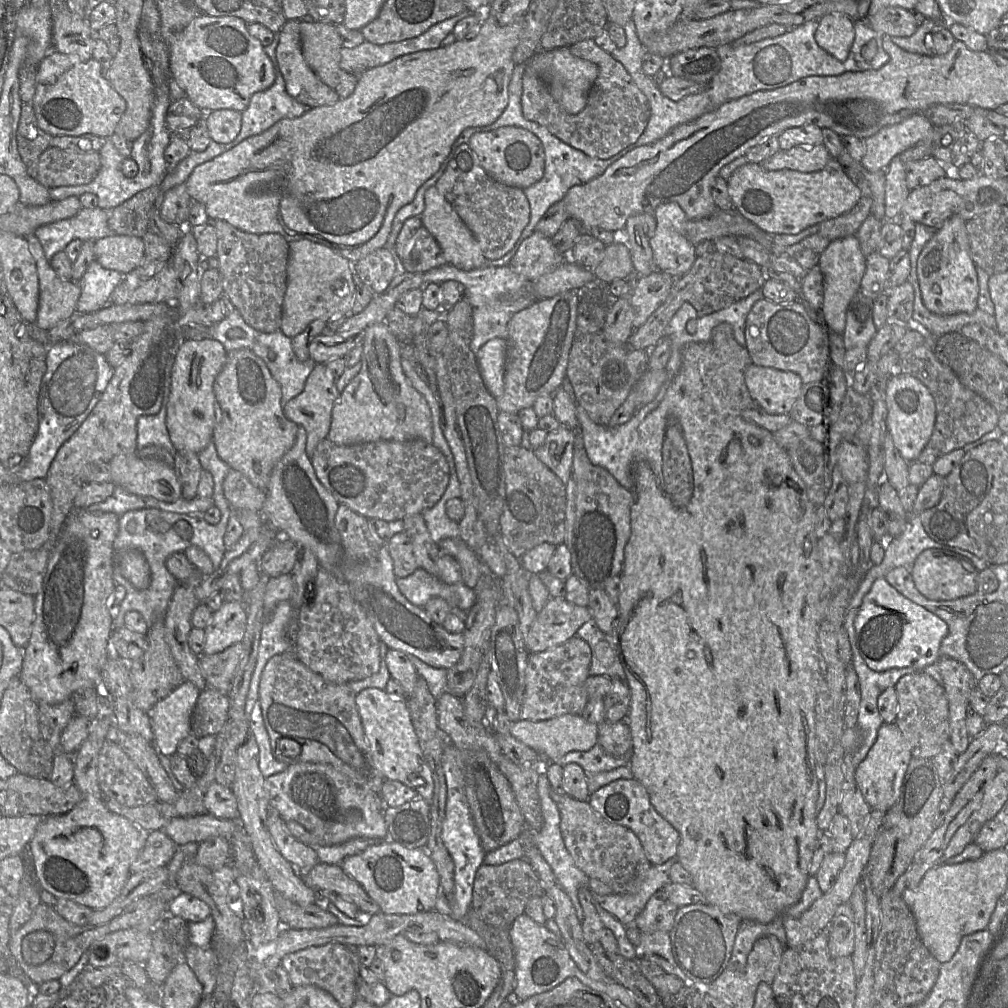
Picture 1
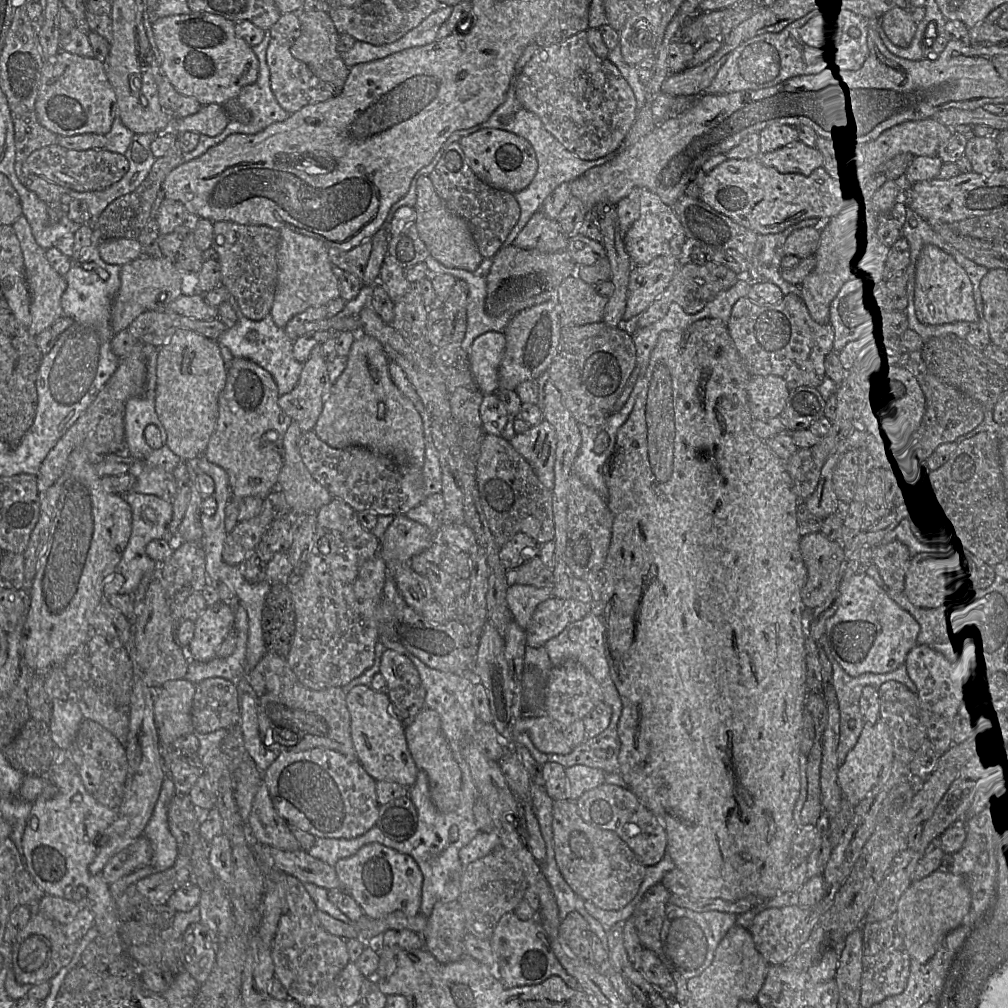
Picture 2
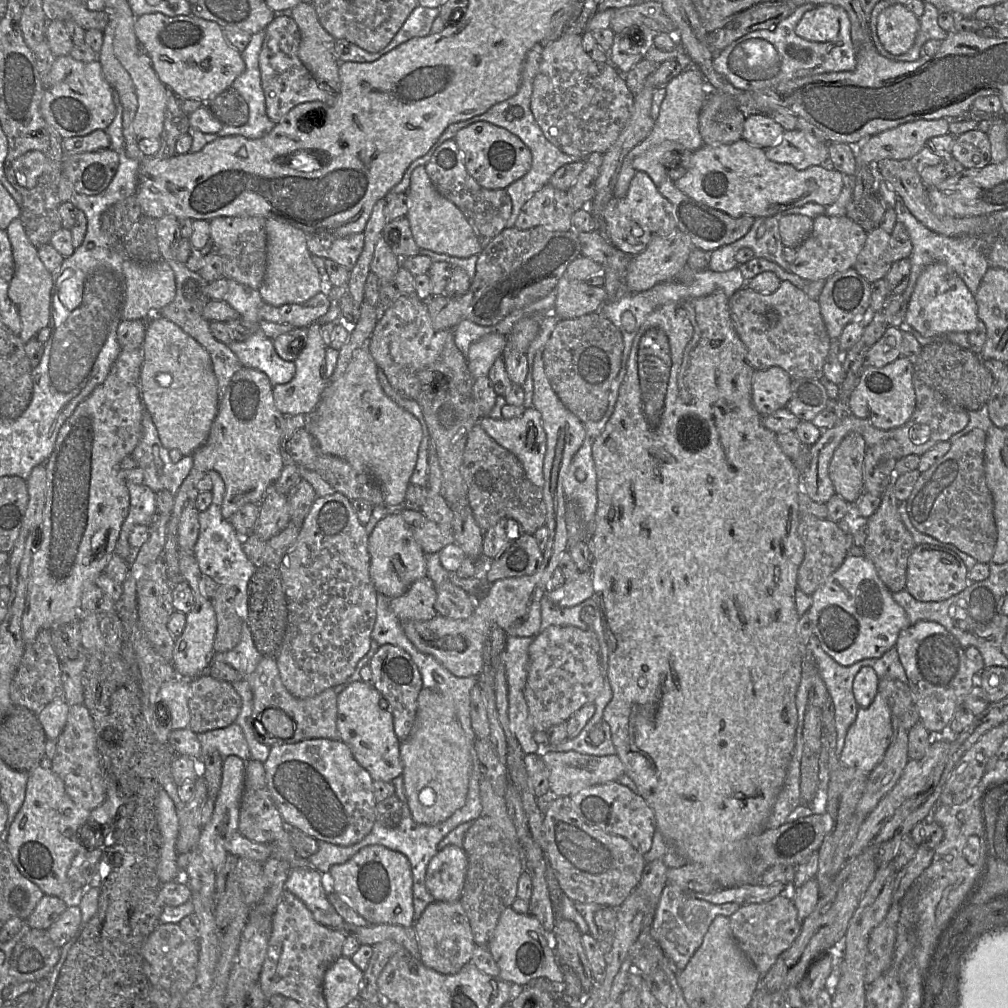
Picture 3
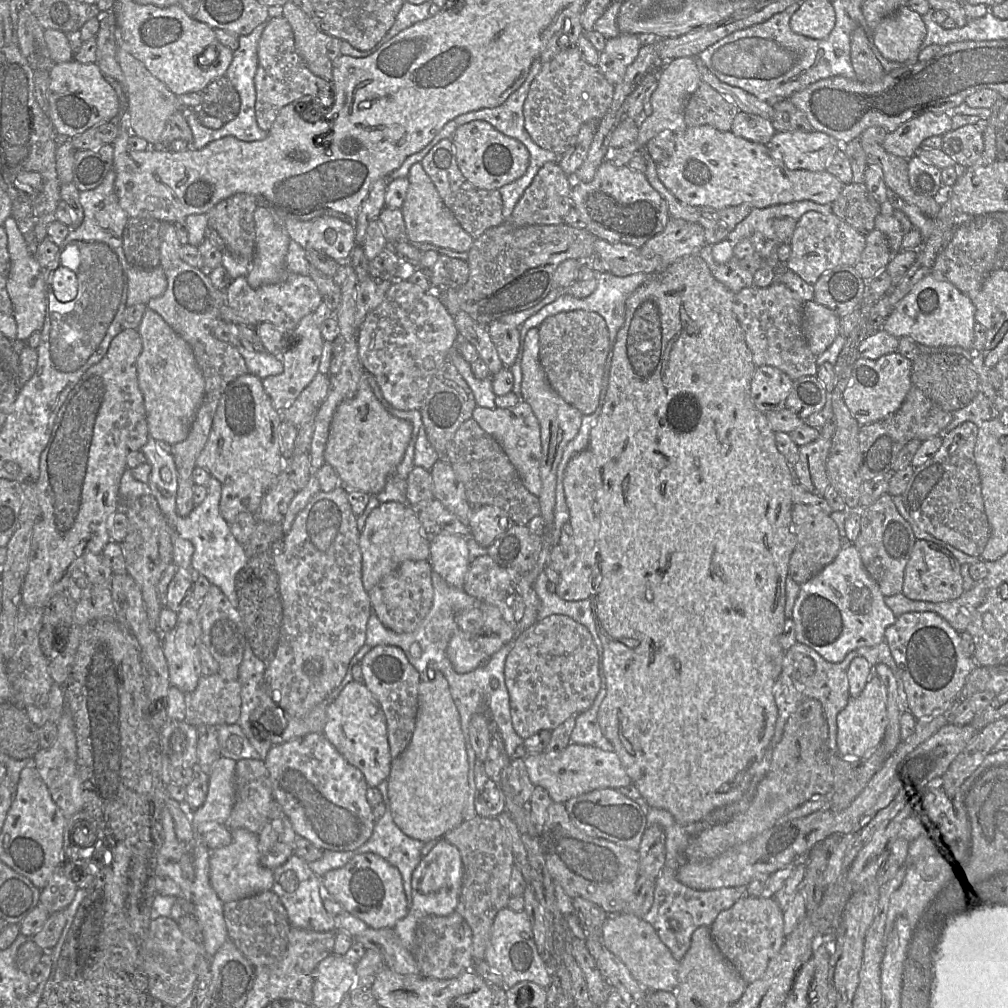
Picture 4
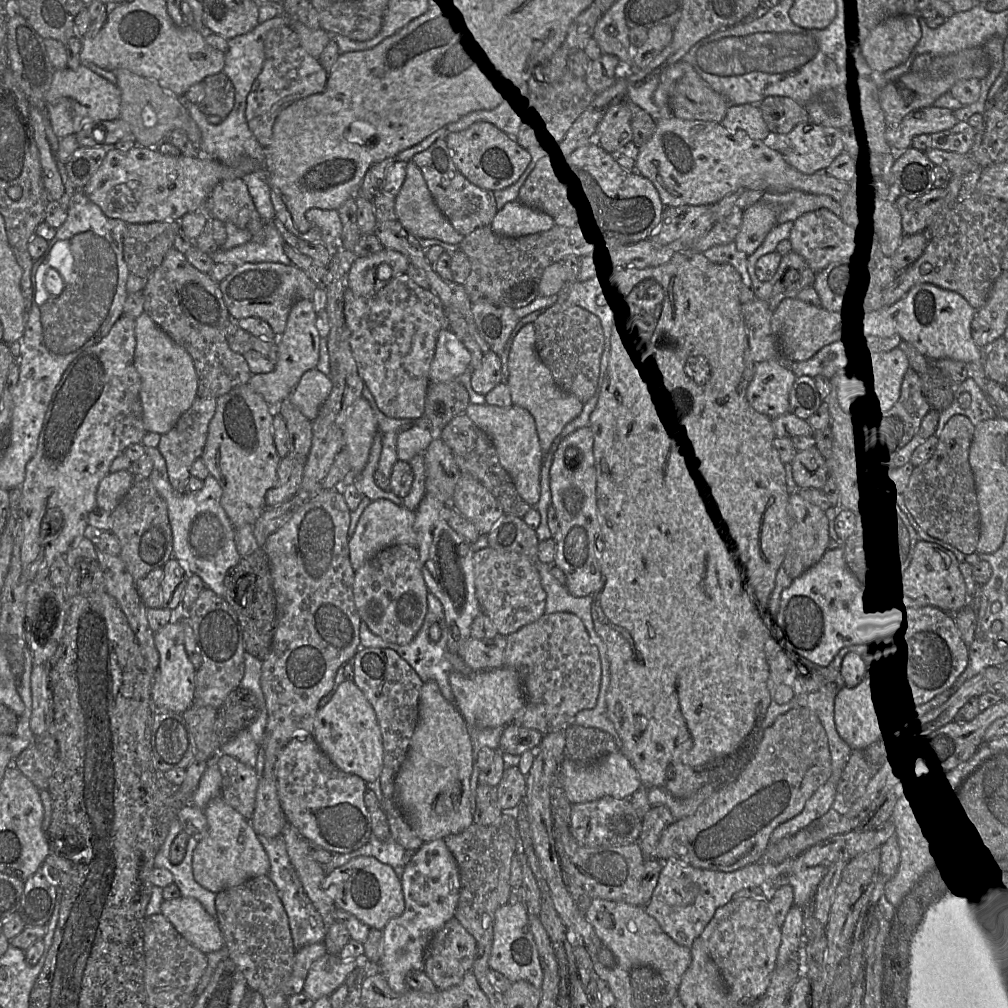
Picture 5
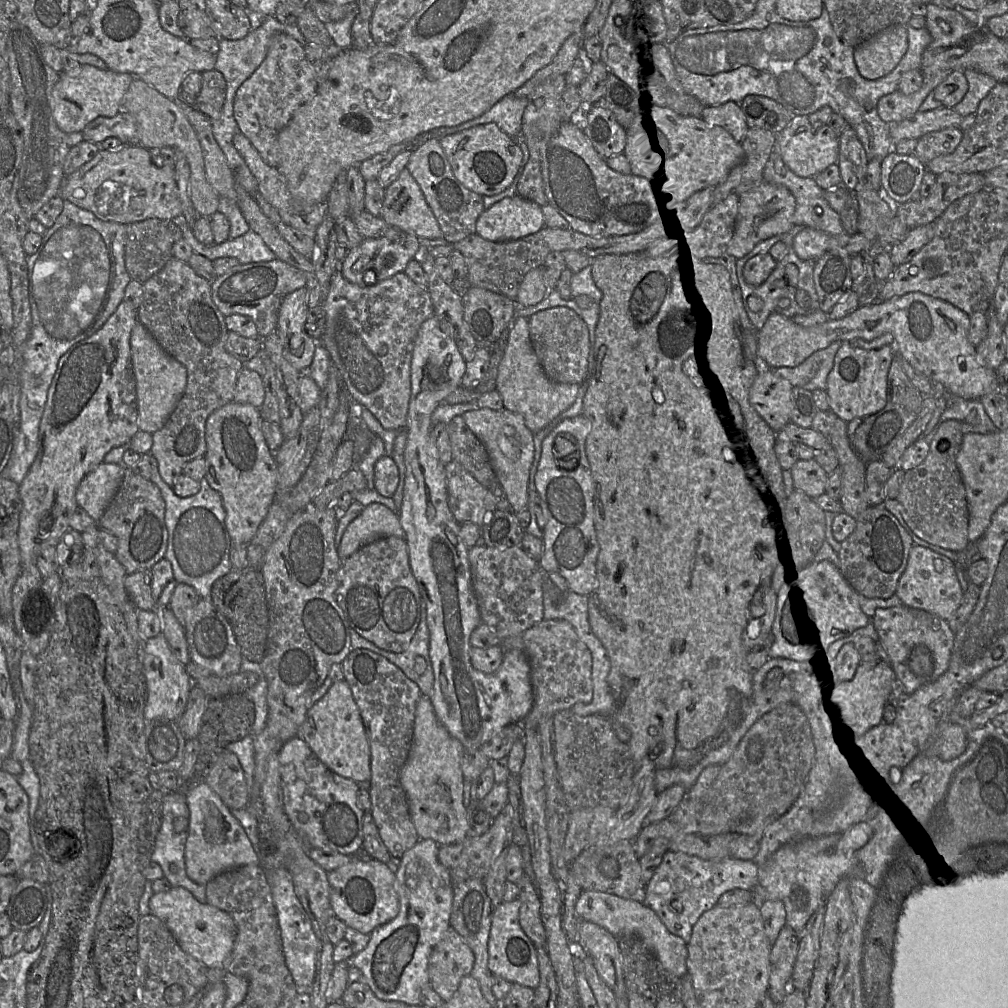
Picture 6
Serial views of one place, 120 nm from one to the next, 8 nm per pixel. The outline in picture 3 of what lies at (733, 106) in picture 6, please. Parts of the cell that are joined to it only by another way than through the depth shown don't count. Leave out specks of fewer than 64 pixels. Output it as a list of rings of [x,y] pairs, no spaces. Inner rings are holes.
[[[753,114],[745,117],[742,139],[749,144],[767,149],[781,139],[785,129],[769,116]]]

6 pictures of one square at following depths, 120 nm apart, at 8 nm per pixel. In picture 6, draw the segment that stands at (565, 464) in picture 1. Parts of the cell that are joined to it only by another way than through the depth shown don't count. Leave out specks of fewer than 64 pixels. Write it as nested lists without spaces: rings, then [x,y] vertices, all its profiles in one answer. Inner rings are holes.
[[[480,408],[466,411],[462,415],[469,429],[485,446],[491,466],[511,504],[512,512],[528,509],[528,484],[534,461],[534,435],[526,426],[522,415],[506,408],[493,410]]]

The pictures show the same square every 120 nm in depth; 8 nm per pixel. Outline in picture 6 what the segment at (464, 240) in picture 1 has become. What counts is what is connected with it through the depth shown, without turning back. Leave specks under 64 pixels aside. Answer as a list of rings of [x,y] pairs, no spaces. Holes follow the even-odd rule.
[[[406,167],[385,188],[380,217],[405,234],[425,239],[443,238],[443,232],[418,183]]]

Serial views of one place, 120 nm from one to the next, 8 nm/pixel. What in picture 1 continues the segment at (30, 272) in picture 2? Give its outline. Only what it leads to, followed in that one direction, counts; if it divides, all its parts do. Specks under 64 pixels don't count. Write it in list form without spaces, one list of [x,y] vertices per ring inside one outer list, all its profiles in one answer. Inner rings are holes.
[[[34,234],[25,238],[35,260],[39,278],[39,307],[34,325],[48,331],[76,313],[81,289],[77,282],[65,281],[57,276]]]

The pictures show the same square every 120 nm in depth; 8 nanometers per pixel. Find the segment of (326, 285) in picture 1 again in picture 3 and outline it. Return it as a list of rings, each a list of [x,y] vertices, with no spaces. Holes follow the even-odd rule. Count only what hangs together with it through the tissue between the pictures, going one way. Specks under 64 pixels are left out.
[[[267,218],[267,265],[260,296],[269,305],[278,307],[285,304],[300,304],[308,301],[326,288],[325,279],[312,260],[307,247],[307,233],[285,220]]]

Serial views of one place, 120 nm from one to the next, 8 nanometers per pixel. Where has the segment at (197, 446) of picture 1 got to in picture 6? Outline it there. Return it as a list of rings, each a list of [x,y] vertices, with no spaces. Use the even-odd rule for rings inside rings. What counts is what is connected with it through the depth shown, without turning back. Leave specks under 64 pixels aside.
[[[139,321],[132,329],[130,345],[136,381],[138,427],[139,430],[153,434],[165,425],[181,399],[187,385],[187,370],[160,346]]]

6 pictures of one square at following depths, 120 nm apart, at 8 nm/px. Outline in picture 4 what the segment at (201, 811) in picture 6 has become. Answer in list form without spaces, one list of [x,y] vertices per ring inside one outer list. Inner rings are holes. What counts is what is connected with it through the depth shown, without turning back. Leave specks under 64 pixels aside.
[[[237,828],[231,829],[231,835],[231,844],[210,851],[209,881],[218,897],[227,903],[272,890],[274,872],[260,862],[258,834]]]

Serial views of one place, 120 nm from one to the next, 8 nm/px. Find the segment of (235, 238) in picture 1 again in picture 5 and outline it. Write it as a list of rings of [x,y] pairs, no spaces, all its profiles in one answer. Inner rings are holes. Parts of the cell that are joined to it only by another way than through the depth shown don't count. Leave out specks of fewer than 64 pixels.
[[[232,178],[221,181],[213,188],[204,211],[209,218],[245,229],[257,210],[243,179]]]

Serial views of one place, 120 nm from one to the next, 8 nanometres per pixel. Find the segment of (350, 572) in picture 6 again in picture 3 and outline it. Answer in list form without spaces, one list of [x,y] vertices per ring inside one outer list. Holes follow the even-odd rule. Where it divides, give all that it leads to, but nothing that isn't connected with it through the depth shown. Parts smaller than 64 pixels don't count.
[[[428,576],[414,582],[403,595],[389,599],[391,610],[400,621],[429,621],[439,615],[435,608],[437,599],[435,585]]]

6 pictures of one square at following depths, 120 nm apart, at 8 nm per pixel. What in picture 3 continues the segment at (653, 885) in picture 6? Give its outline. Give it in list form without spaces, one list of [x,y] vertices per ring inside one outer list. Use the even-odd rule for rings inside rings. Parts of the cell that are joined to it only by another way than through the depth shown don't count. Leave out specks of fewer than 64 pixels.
[[[667,883],[662,890],[650,926],[651,937],[659,944],[665,956],[673,963],[677,972],[686,967],[691,957],[700,947],[715,917],[730,917],[740,907],[734,902],[713,904],[705,900],[690,897],[689,893],[696,892],[685,892],[677,886]]]

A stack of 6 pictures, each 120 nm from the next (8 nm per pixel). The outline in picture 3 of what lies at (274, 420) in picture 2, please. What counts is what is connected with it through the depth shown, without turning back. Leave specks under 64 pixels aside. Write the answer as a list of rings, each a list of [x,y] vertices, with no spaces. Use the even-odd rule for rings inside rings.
[[[242,367],[232,376],[223,391],[209,437],[206,443],[192,455],[192,470],[183,480],[174,498],[162,556],[169,580],[180,576],[177,533],[181,512],[187,502],[192,501],[196,472],[214,470],[220,474],[225,485],[221,513],[228,521],[243,505],[259,504],[266,489],[279,478],[284,467],[281,437],[285,430],[286,416],[277,409],[272,389],[273,386],[265,373]]]

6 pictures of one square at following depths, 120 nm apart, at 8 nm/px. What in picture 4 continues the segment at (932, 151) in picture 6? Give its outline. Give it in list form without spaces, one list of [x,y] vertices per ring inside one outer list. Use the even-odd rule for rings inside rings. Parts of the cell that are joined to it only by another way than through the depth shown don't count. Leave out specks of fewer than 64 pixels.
[[[975,124],[950,130],[942,136],[942,149],[960,168],[974,165],[984,150],[983,133]]]

